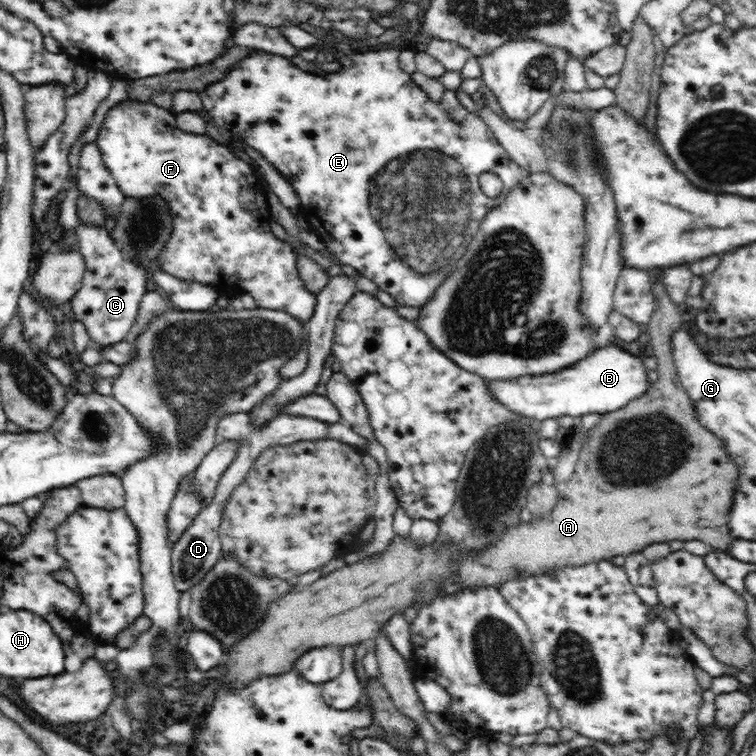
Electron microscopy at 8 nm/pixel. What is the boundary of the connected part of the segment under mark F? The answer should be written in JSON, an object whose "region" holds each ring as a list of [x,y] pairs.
{"region":[[[132,100],[131,102],[122,101],[106,114],[104,123],[100,125],[97,140],[95,141],[98,149],[100,149],[104,165],[111,172],[111,176],[115,179],[116,185],[125,197],[152,198],[153,196],[159,196],[169,204],[173,223],[168,240],[158,253],[157,264],[162,270],[183,281],[199,282],[209,287],[214,286],[216,290],[220,290],[220,286],[226,284],[226,286],[234,288],[235,292],[249,293],[256,301],[256,306],[270,310],[286,311],[293,318],[298,318],[303,324],[307,325],[315,311],[317,303],[316,295],[306,290],[303,280],[298,274],[296,268],[296,253],[291,250],[291,246],[286,240],[278,239],[270,229],[269,223],[272,221],[272,216],[270,215],[271,208],[266,201],[266,190],[264,190],[264,186],[258,184],[259,180],[257,180],[254,170],[248,162],[240,159],[226,145],[212,139],[207,133],[200,135],[182,131],[175,122],[175,116],[176,112],[173,109],[160,109],[158,106],[152,104],[152,102],[138,102],[137,100]]]}

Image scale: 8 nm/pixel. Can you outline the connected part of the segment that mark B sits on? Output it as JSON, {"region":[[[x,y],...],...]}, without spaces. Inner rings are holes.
{"region":[[[610,344],[594,349],[582,360],[553,373],[524,375],[514,380],[486,380],[491,396],[512,412],[528,419],[546,420],[561,416],[575,419],[591,412],[606,414],[625,407],[649,388],[646,367],[640,357],[632,356]]]}

